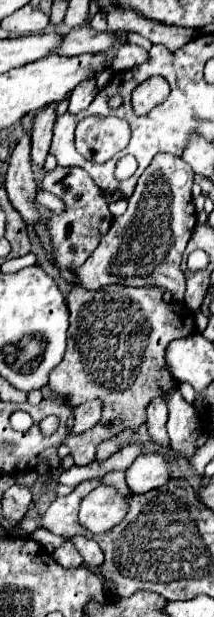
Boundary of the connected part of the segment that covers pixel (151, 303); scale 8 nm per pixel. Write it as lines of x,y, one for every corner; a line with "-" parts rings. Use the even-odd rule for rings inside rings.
75,285
69,293
69,311
71,325
67,331
67,351
63,361
51,371
49,387
53,393
65,397
71,407
77,407
83,401
91,399
103,401
101,421
93,429
81,435
67,435
65,439
65,445
75,457
75,465
87,465
95,461
99,443
119,435
123,429
139,429
145,423
147,405
155,397
165,397
165,393
177,387
177,381
165,367
165,347
175,339
183,339
195,333
195,313
185,303
165,303
163,291
159,287
125,285
109,285
97,291
85,291
81,285

